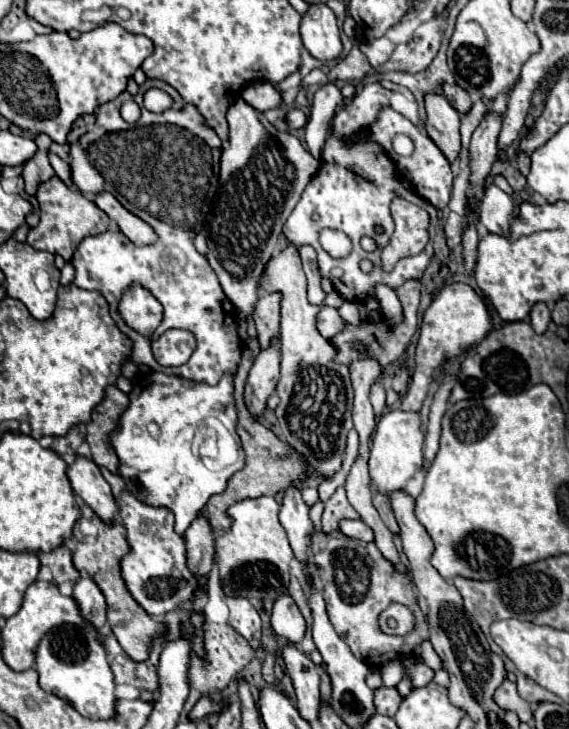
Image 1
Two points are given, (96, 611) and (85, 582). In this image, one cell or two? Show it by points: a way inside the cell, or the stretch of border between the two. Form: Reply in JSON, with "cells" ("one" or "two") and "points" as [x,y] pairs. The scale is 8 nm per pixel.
{"cells":"one","points":[[98,600]]}

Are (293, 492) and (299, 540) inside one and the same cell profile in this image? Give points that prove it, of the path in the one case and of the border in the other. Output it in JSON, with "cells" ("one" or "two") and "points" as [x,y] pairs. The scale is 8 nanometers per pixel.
{"cells":"one","points":[[286,515]]}

